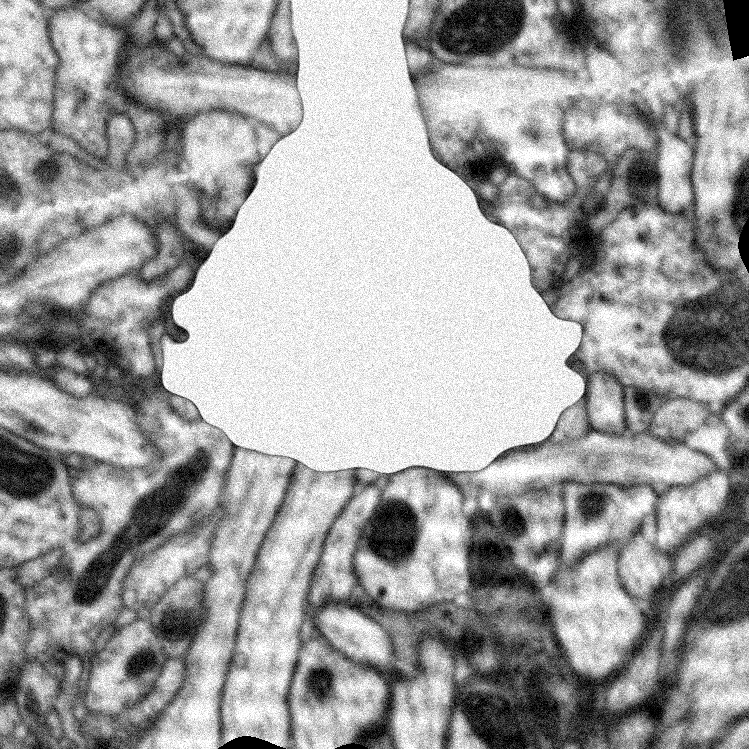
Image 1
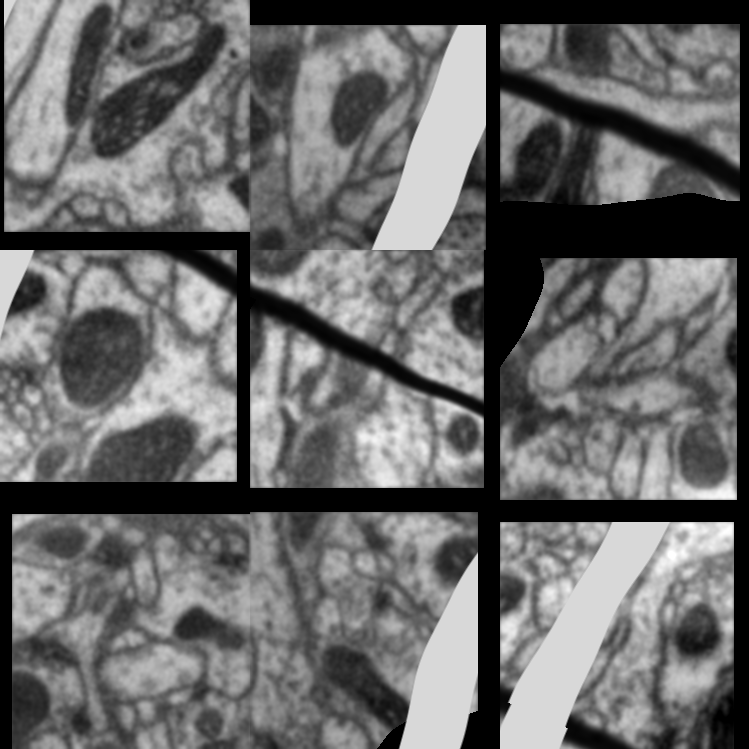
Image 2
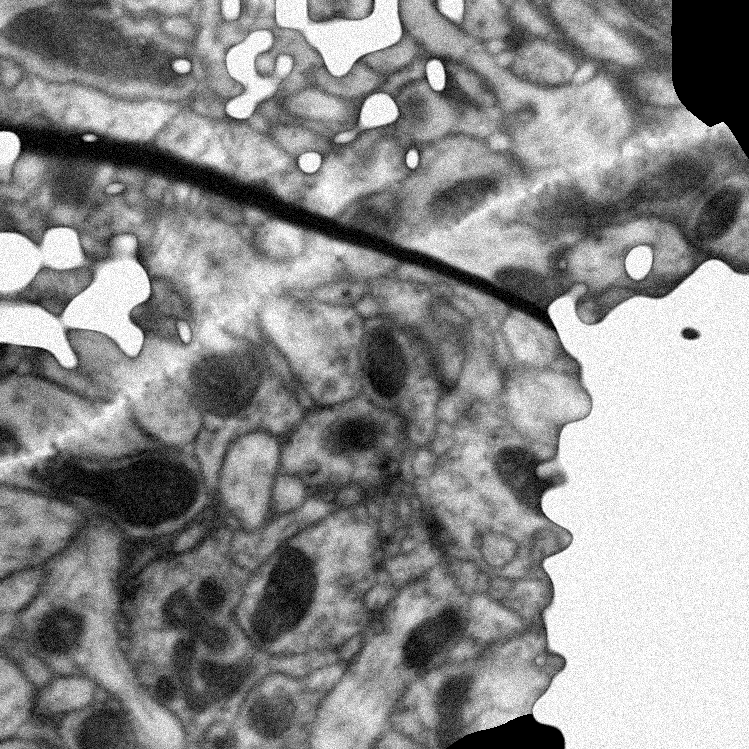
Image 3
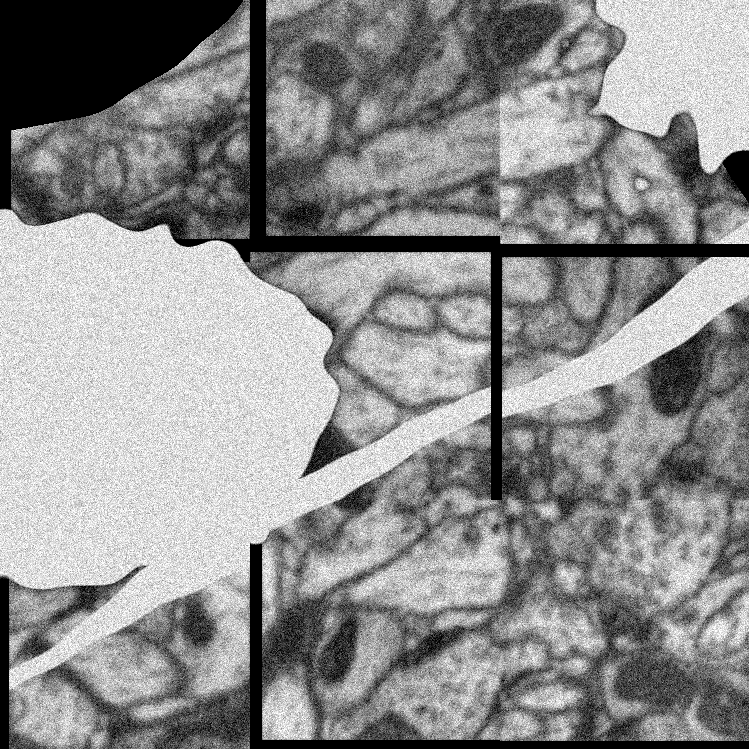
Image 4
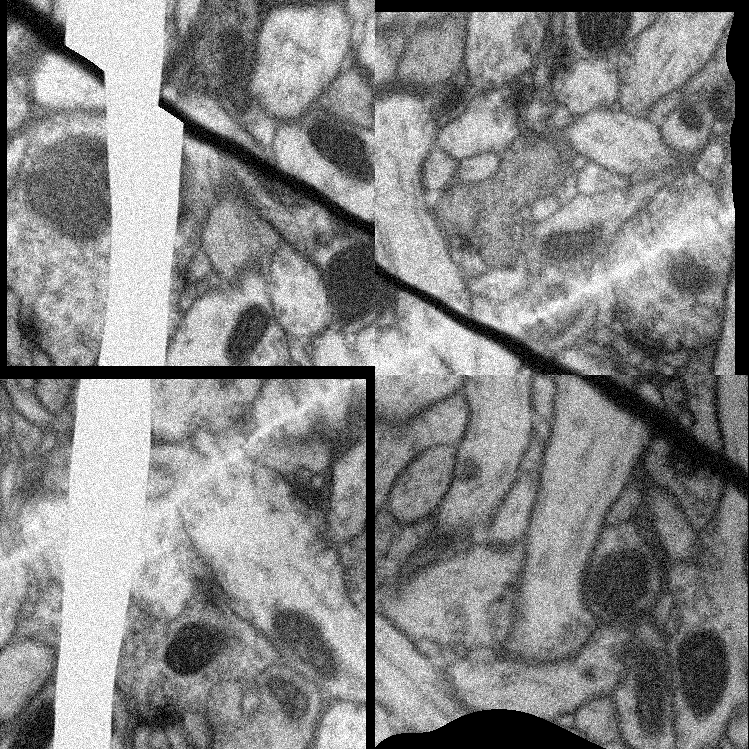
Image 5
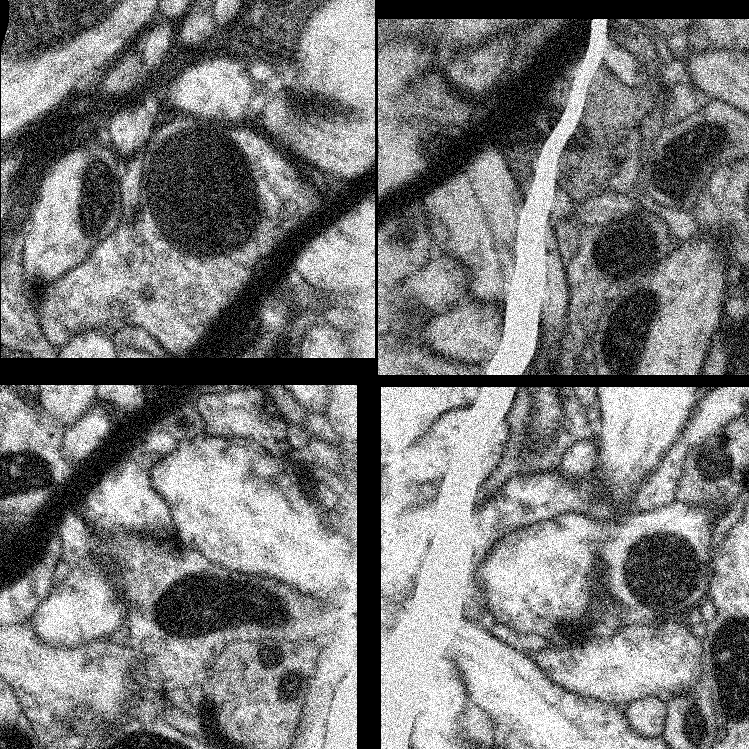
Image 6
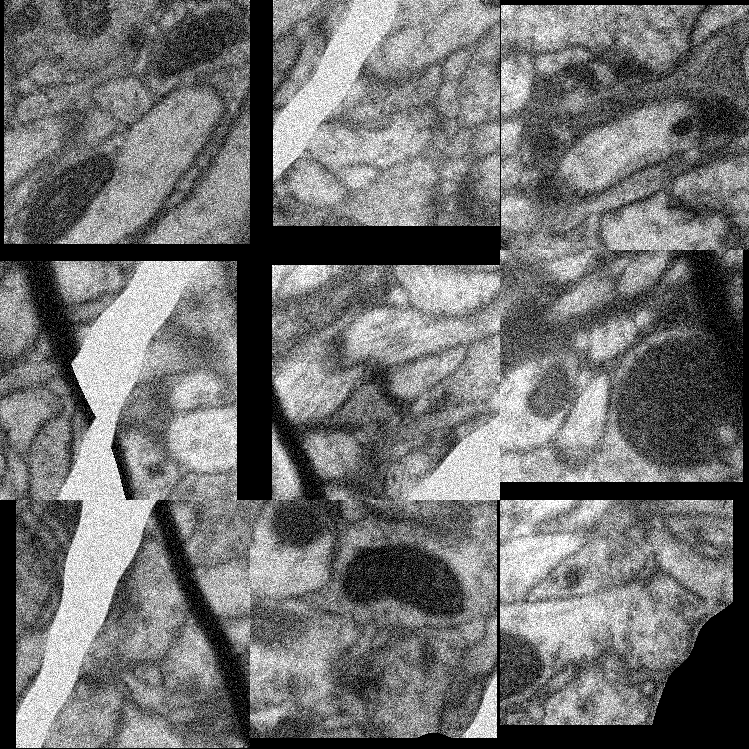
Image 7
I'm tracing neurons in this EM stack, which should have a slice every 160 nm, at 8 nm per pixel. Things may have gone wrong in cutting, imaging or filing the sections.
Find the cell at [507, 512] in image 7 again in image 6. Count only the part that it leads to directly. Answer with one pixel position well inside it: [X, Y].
[580, 458]

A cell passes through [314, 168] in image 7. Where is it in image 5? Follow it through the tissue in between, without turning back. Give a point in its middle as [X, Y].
[439, 168]

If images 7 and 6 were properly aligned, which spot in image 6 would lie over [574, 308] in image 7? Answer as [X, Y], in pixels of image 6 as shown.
[94, 128]

